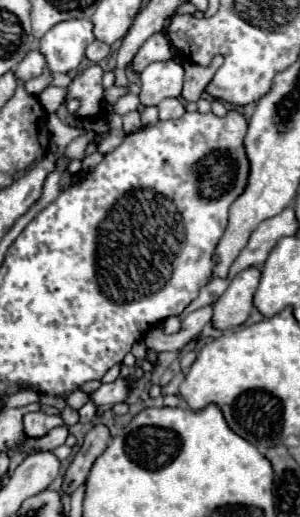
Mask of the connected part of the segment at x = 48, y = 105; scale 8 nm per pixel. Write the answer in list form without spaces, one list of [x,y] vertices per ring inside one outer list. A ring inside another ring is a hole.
[[[49,85],[41,95],[39,95],[39,103],[43,105],[43,109],[47,113],[55,113],[59,109],[61,103],[65,103],[67,95],[65,95],[65,89],[63,87],[55,87],[55,85]]]

